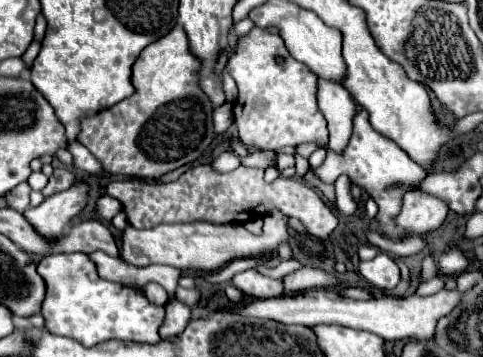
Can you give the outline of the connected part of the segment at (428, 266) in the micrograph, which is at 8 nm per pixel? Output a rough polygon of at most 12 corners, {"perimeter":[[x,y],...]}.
{"perimeter":[[432,255],[422,261],[422,281],[436,277],[436,261]]}

